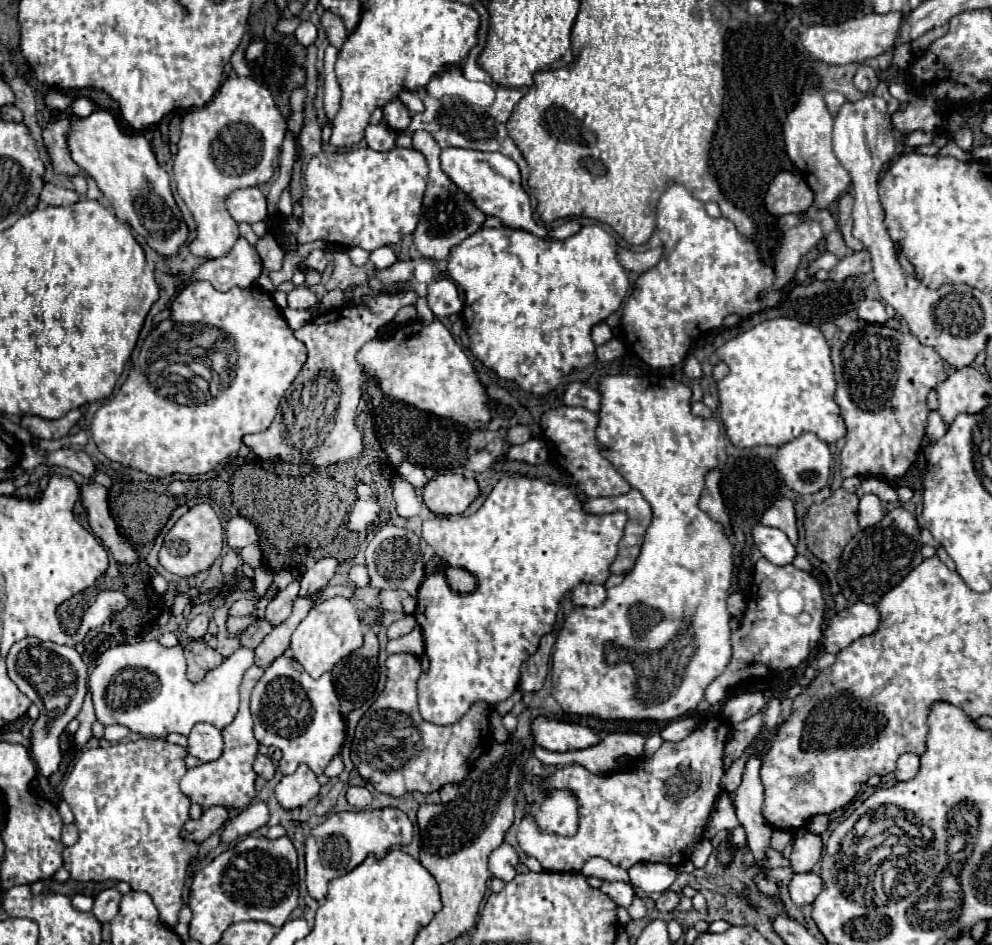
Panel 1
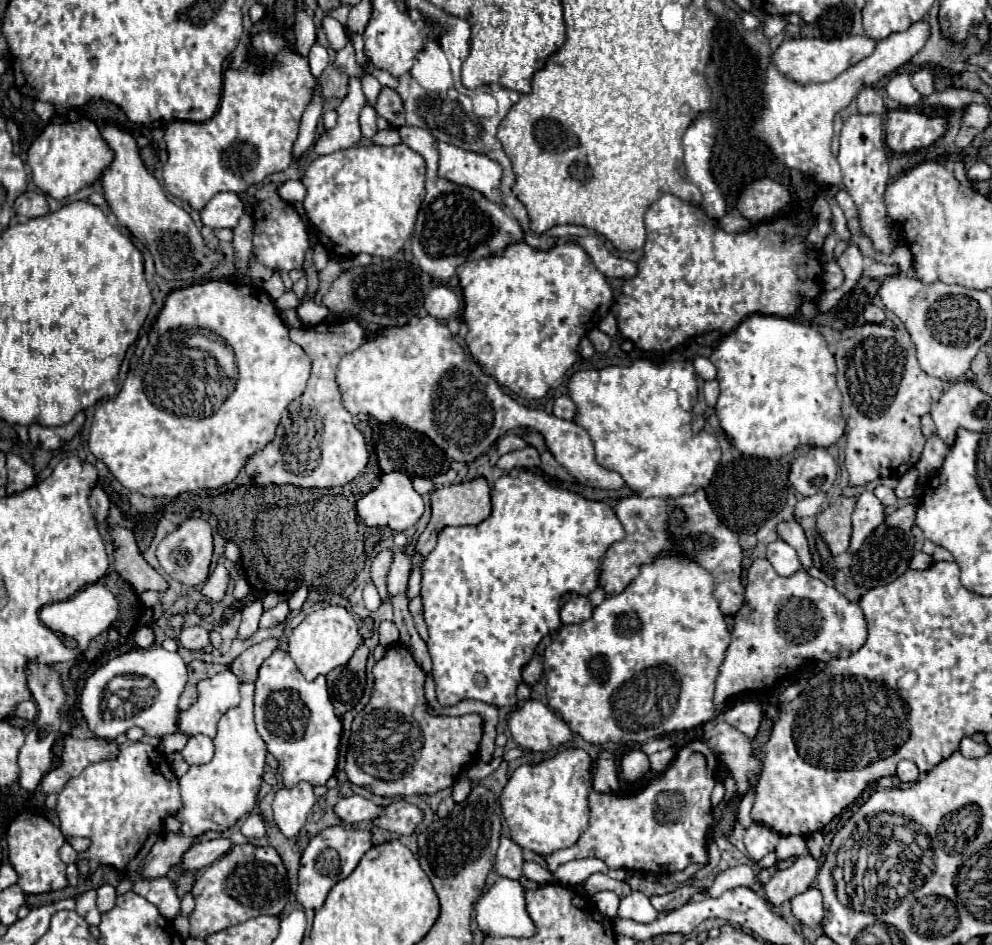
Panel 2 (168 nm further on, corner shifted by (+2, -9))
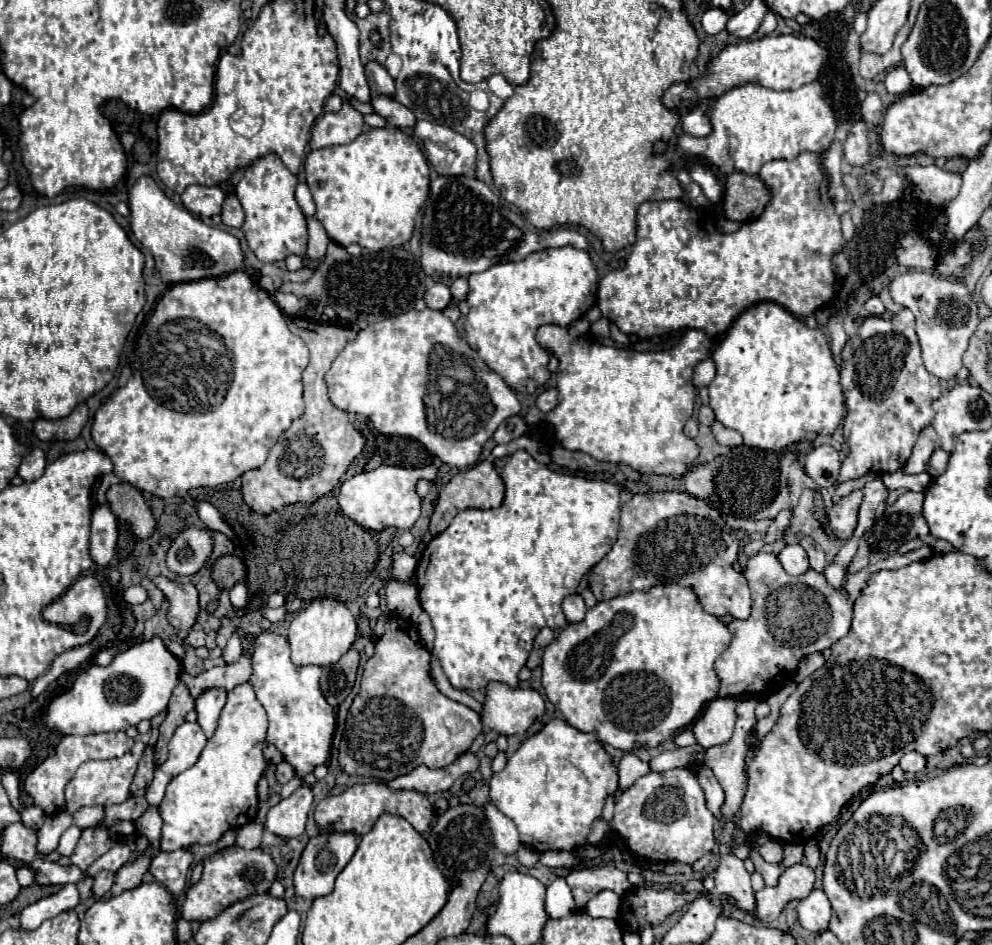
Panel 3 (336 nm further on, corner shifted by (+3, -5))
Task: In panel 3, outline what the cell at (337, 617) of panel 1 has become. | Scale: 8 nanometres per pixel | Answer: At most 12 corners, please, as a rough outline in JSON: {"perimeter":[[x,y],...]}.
{"perimeter":[[335,598],[313,600],[289,626],[297,666],[335,664],[357,624]]}

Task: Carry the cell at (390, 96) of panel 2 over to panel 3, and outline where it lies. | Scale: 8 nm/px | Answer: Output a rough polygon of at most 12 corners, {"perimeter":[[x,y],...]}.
{"perimeter":[[379,62],[365,64],[371,92],[395,94],[395,80]]}

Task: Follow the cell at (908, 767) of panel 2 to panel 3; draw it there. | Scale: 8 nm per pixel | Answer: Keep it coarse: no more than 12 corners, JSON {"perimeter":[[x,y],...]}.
{"perimeter":[[907,752],[899,766],[915,776],[925,770],[927,758],[919,752]]}

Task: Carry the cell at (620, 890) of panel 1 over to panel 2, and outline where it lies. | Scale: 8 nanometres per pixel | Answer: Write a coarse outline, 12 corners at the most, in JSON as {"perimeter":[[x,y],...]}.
{"perimeter":[[614,892],[592,896],[602,916],[616,918],[620,896]]}

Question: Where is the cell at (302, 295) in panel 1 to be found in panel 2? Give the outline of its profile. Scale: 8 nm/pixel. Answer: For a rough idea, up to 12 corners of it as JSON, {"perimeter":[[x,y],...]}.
{"perimeter":[[284,292],[276,306],[280,310],[298,308],[300,298],[294,292]]}

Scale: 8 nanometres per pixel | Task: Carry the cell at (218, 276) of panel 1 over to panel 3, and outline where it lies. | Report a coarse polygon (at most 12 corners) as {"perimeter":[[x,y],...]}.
{"perimeter":[[235,194],[225,196],[221,220],[241,228],[245,214]]}

